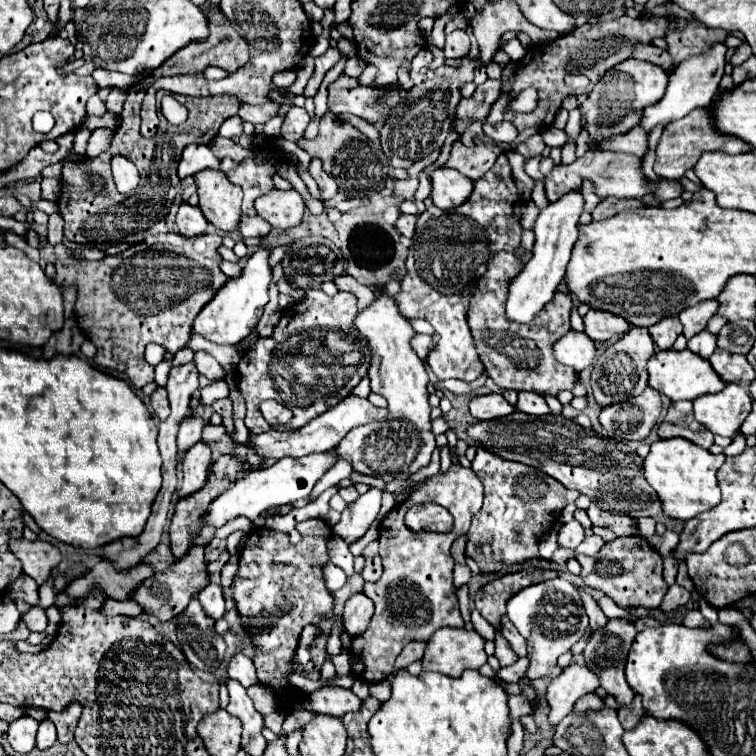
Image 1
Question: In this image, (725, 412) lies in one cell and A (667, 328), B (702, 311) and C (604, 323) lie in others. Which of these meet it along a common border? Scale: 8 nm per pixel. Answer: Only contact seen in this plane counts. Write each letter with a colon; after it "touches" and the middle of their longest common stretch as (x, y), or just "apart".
A: apart
B: apart
C: apart

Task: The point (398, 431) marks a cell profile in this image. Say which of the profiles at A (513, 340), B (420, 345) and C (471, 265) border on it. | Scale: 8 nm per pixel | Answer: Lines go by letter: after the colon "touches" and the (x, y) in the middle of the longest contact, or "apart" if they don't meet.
A: apart
B: touches (415, 350)
C: touches (400, 309)

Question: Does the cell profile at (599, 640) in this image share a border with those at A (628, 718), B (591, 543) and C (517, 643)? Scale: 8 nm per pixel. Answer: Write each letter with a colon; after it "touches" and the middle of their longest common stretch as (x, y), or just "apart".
A: touches (630, 703)
B: apart
C: apart

